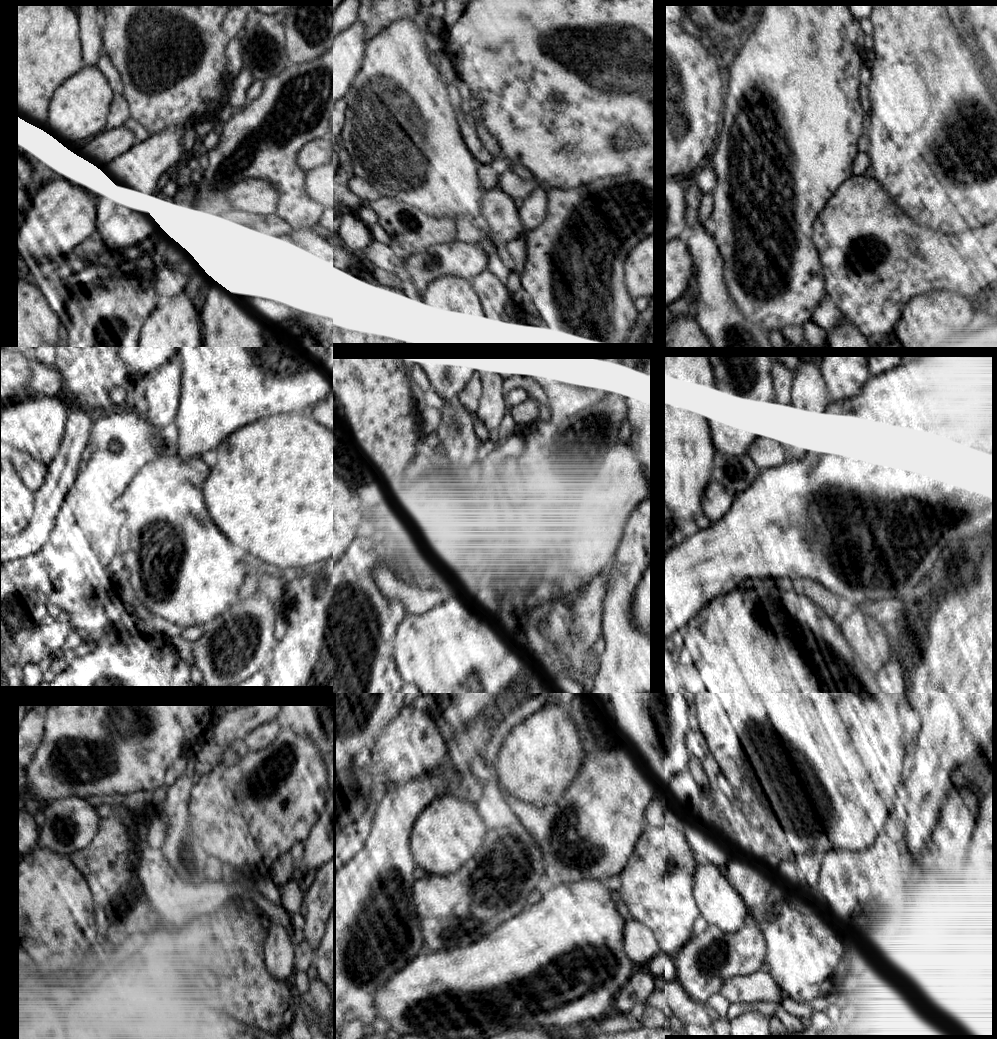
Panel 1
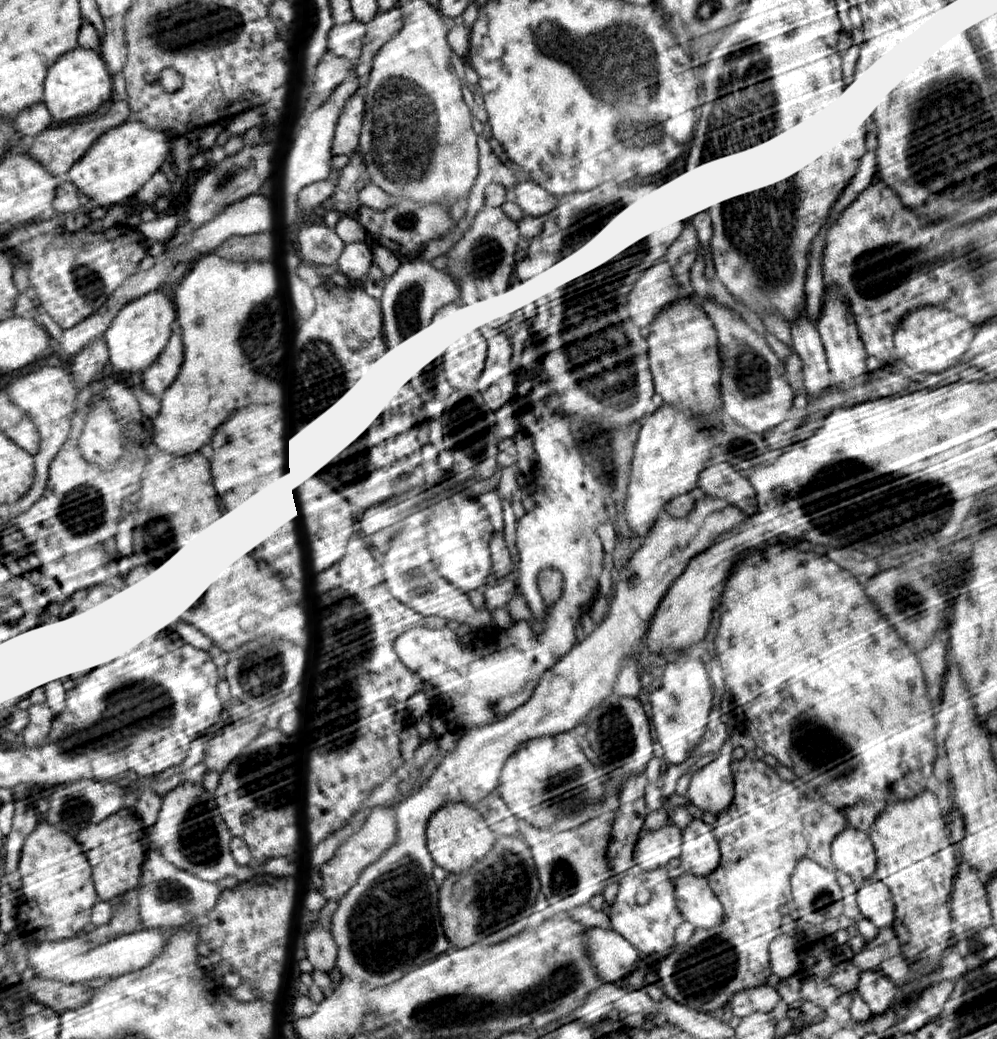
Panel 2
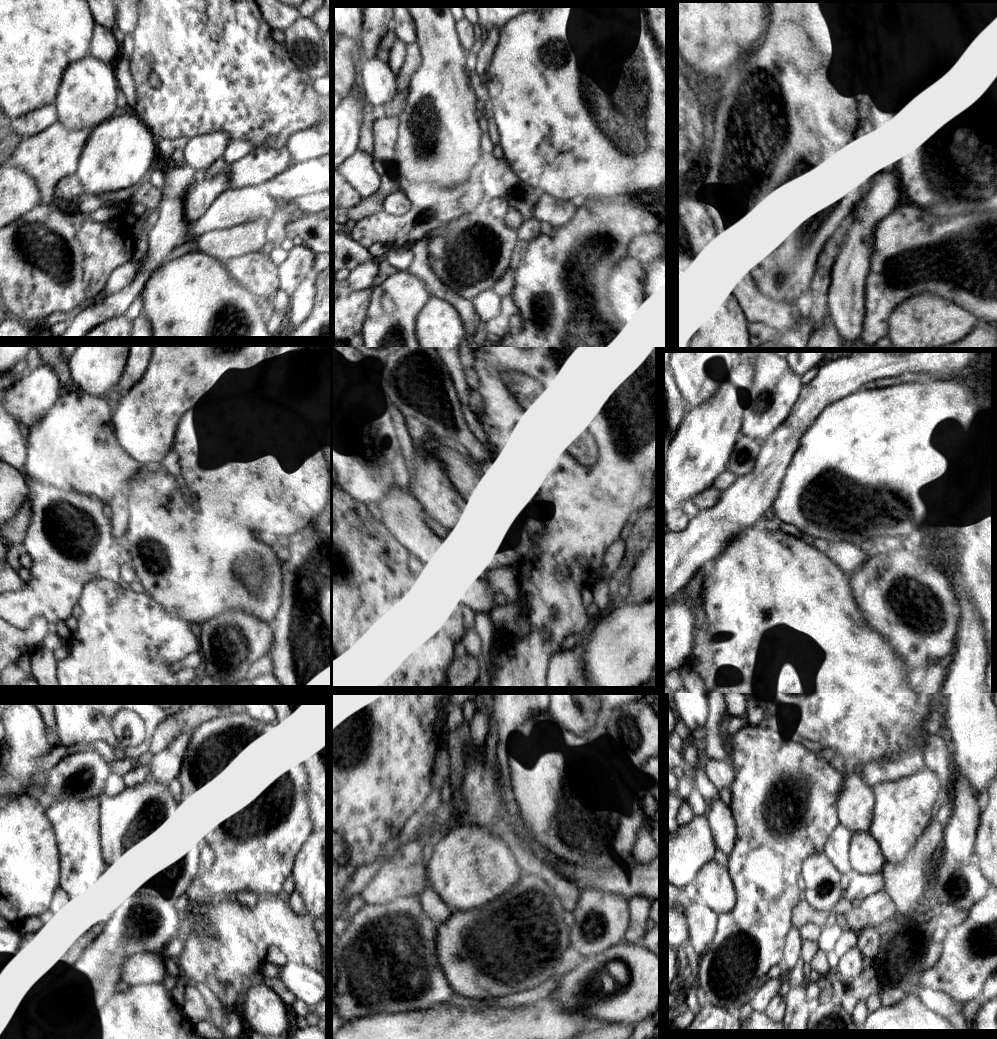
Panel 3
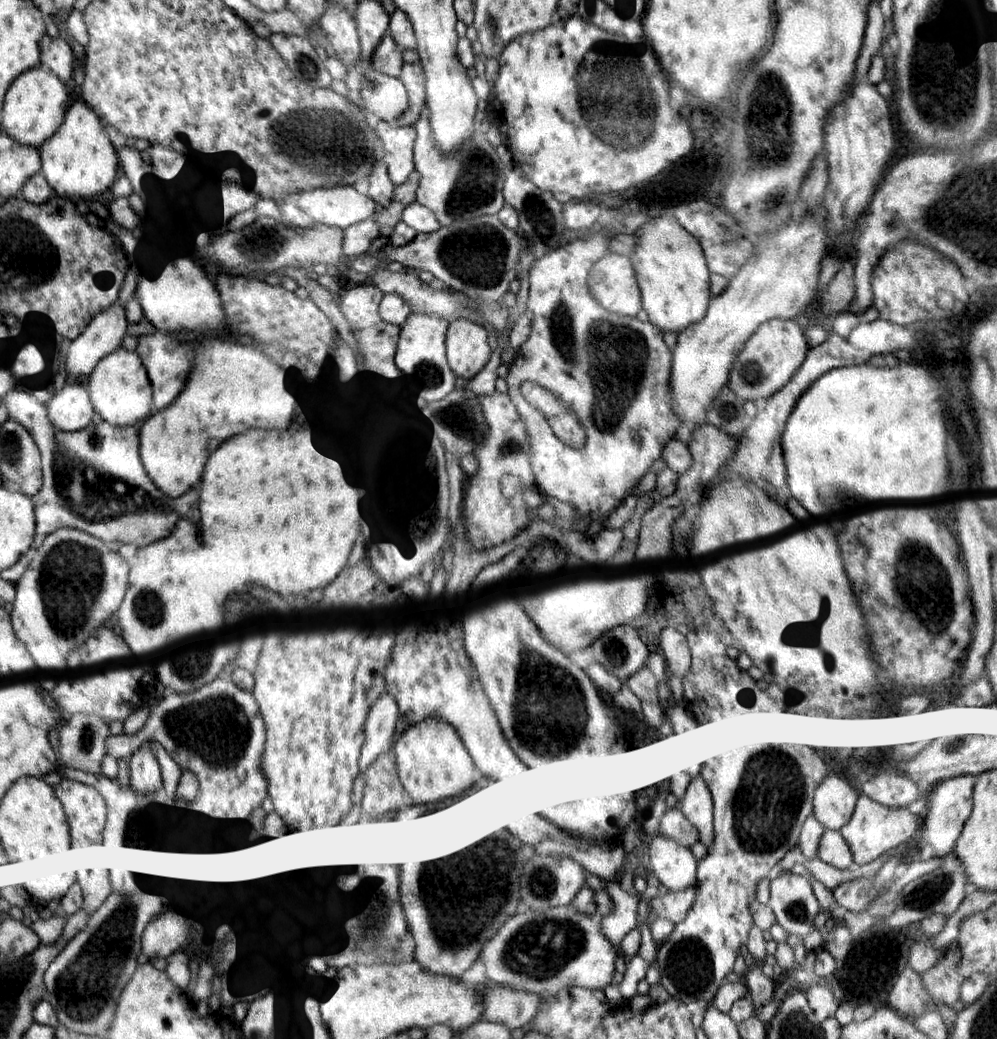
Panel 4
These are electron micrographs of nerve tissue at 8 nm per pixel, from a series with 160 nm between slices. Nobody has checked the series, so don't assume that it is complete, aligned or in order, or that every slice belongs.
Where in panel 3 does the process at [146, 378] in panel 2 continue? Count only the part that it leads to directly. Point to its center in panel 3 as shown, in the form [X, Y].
[141, 355]

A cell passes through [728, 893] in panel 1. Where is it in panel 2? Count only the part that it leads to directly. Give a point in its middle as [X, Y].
[695, 898]

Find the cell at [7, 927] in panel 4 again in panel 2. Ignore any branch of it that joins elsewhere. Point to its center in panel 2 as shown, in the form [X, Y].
[73, 962]

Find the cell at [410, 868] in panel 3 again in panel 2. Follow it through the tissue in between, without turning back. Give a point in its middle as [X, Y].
[379, 832]

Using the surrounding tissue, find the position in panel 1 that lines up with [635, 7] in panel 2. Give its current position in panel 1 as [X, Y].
[648, 14]

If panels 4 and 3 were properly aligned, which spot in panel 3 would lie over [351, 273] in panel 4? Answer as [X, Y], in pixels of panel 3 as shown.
[324, 245]

